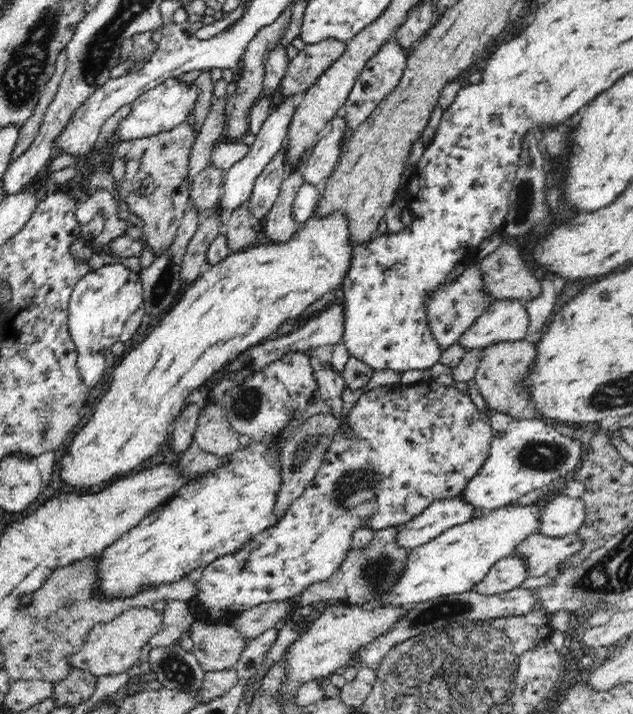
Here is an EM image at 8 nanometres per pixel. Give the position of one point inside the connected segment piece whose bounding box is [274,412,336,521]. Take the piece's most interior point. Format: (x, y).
(302, 455)

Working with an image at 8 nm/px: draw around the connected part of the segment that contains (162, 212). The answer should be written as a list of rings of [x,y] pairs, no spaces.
[[[184,121],[170,130],[148,138],[114,142],[115,156],[123,158],[125,162],[125,173],[116,199],[126,203],[145,226],[142,227],[140,241],[132,239],[126,233],[110,241],[107,248],[111,256],[139,257],[146,246],[149,246],[156,256],[169,247],[189,208],[191,185],[188,184],[187,176],[192,146],[198,134],[195,130],[194,124],[190,125]]]

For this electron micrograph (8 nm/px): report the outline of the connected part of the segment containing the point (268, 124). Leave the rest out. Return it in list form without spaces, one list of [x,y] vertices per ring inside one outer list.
[[[300,96],[286,97],[281,102],[274,103],[269,116],[261,126],[261,129],[254,135],[253,143],[249,148],[249,152],[233,164],[225,174],[225,180],[222,187],[222,198],[218,202],[220,212],[223,210],[225,216],[228,212],[233,211],[236,207],[244,205],[250,199],[255,180],[260,176],[264,167],[276,156],[276,153],[286,144],[288,128],[295,112],[296,103]]]

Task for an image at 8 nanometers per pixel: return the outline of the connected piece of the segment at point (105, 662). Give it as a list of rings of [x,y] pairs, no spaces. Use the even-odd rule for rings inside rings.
[[[136,606],[136,608],[126,610],[110,622],[94,625],[88,632],[88,636],[84,638],[80,652],[72,654],[68,658],[68,663],[73,668],[89,672],[97,678],[126,672],[128,668],[137,664],[140,650],[149,642],[149,638],[161,629],[162,623],[162,612],[152,609],[152,607]]]

